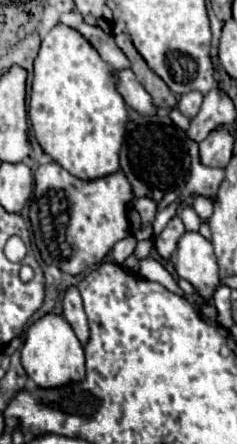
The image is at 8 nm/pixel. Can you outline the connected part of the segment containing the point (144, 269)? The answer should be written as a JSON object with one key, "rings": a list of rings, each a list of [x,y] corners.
{"rings":[[[144,257],[144,259],[140,259],[138,265],[140,265],[140,275],[144,279],[150,279],[150,281],[160,283],[160,285],[164,285],[168,291],[172,291],[176,295],[184,295],[184,291],[180,289],[178,281],[164,269],[164,265],[160,261],[150,259],[150,257]]]}

